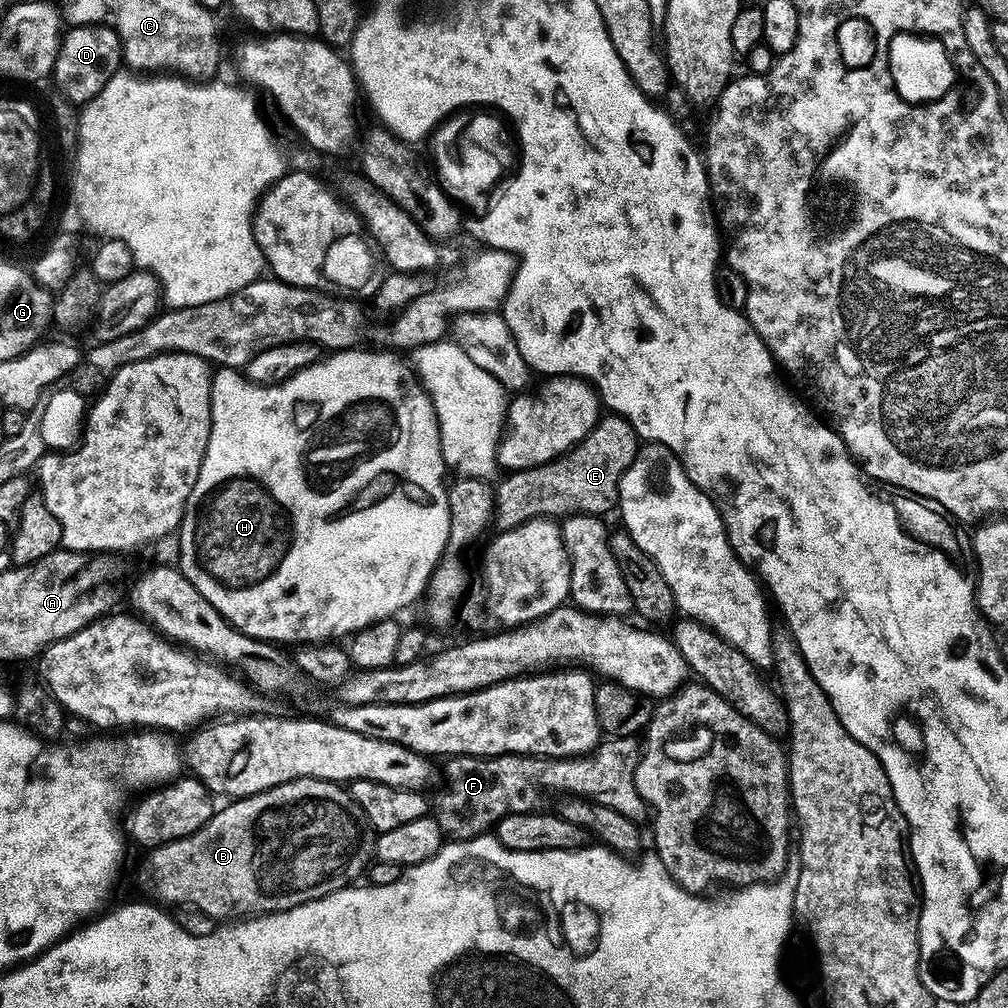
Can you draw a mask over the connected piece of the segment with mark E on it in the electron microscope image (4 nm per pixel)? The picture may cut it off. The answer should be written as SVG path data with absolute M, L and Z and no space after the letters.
M606 414L590 434L568 453L542 466L507 473L494 490L494 522L501 530L512 529L525 520L560 518L581 512L604 516L619 505L620 480L640 445L637 432L622 417Z

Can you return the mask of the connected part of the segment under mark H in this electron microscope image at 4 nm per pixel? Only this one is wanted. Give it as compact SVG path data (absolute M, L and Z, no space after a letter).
M364 346L336 350L331 354L325 355L317 364L311 364L302 370L298 370L289 380L283 380L281 384L255 384L253 380L248 379L244 375L243 371L223 366L215 369L212 378L212 425L210 426L210 438L206 446L206 454L202 458L202 470L198 470L198 478L190 490L190 498L186 502L184 516L180 519L180 527L178 529L178 537L180 536L180 561L178 561L178 567L181 574L192 583L194 590L198 590L198 594L202 594L202 598L206 598L206 602L210 602L210 606L214 606L214 610L218 610L218 614L222 614L225 620L233 628L237 628L244 636L249 636L255 640L275 642L280 646L288 646L284 644L298 646L305 643L332 642L340 638L336 636L351 637L353 634L362 631L366 627L370 627L374 623L378 623L380 620L395 617L398 614L395 612L400 612L403 608L410 607L419 596L421 599L425 595L431 581L432 573L436 571L440 563L440 557L444 555L448 547L448 535L450 534L449 485L447 483L444 484L446 469L444 467L444 459L442 458L440 427L438 426L436 410L432 405L432 398L418 379L413 365L407 359L404 359L405 361L399 360L396 357L399 355L392 350L380 351L384 352L367 352Z

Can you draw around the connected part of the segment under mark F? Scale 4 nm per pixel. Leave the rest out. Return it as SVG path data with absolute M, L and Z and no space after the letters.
M614 736L611 738L601 739L597 744L596 749L593 752L588 753L587 756L565 756L563 758L545 758L542 756L454 756L447 761L448 764L444 768L444 776L448 779L448 785L444 788L444 793L440 796L440 801L435 801L434 804L434 817L439 822L443 831L447 833L449 837L456 840L473 840L475 836L485 835L498 821L502 818L506 818L510 814L522 814L529 811L529 804L522 802L523 798L527 796L530 790L544 790L546 788L564 788L565 793L575 794L577 796L584 796L587 800L593 800L598 802L602 806L610 806L610 810L618 810L618 814L623 814L625 818L630 818L635 824L643 825L645 821L649 819L650 809L647 802L642 798L642 794L638 794L638 786L634 782L634 774L636 773L636 767L640 761L642 755L642 744L635 736Z

